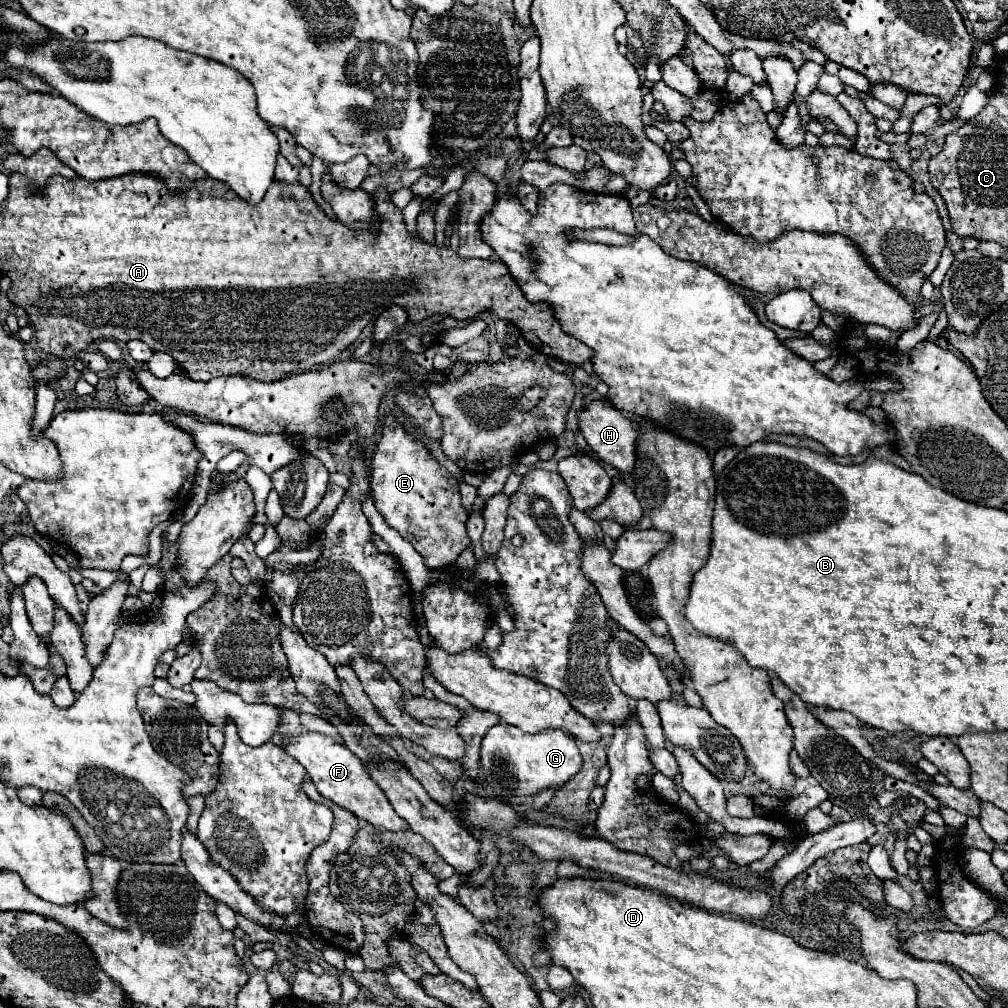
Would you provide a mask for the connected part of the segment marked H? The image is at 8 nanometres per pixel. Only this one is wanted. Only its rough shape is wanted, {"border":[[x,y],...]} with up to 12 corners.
{"border":[[604,402],[578,412],[598,458],[622,474],[636,464],[638,424]]}

